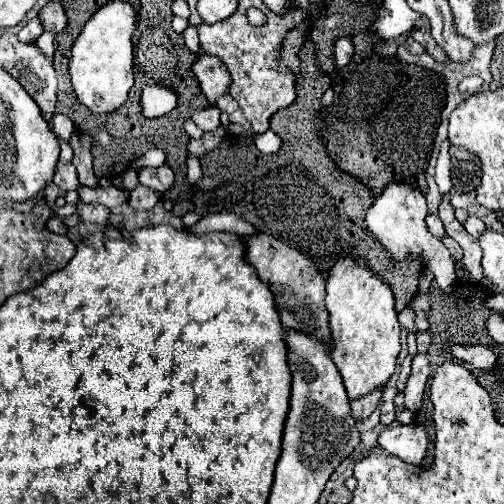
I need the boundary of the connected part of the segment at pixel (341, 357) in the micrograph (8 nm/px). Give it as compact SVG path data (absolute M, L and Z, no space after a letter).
M341 257L327 277L325 303L331 315L331 359L343 377L349 399L357 399L373 389L385 387L395 371L395 361L401 351L401 325L397 321L391 287L367 265L367 261Z

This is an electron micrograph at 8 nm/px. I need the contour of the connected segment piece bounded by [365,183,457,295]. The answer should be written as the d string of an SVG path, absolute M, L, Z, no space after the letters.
M387 185L387 189L377 197L377 201L369 207L367 211L367 229L371 235L387 247L391 257L395 261L401 261L405 257L419 257L423 255L425 267L435 275L435 281L439 283L443 293L451 293L455 285L455 261L447 247L441 243L441 239L433 237L427 231L425 225L425 215L427 215L427 205L425 205L425 195L419 193L419 189L411 189L411 185Z

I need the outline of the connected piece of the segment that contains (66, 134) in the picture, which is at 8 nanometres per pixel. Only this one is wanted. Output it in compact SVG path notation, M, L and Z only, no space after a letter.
M55 115L53 117L53 131L55 131L55 135L69 141L71 133L73 133L73 121L67 115Z

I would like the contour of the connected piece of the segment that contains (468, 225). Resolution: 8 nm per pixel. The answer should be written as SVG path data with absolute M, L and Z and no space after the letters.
M469 215L467 217L467 221L463 223L463 227L473 235L473 237L477 237L479 235L479 231L483 231L483 227L485 227L485 223L479 219L479 217L475 217L475 215Z

